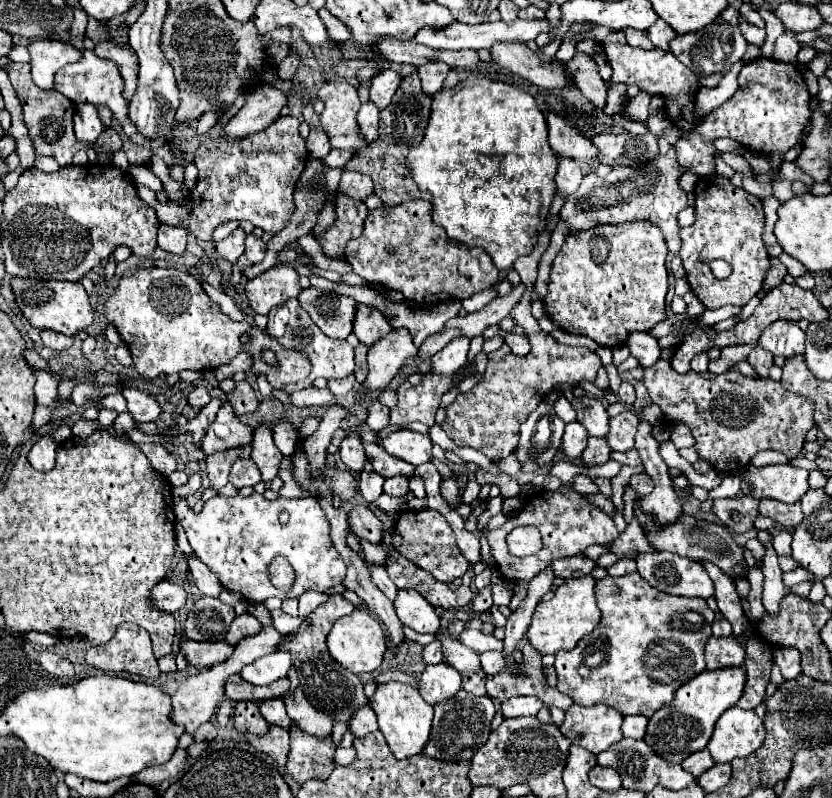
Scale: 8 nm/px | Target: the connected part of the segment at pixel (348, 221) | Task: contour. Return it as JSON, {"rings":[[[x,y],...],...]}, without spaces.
{"rings":[[[338,194],[336,200],[336,222],[334,226],[318,240],[328,258],[344,256],[344,246],[348,240],[358,238],[364,228],[368,208],[364,202]]]}

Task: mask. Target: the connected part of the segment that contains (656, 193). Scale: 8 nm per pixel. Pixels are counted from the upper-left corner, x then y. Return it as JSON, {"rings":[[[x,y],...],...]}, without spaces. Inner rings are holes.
{"rings":[[[670,148],[668,154],[658,154],[654,160],[640,168],[626,168],[626,166],[614,166],[608,176],[598,178],[594,174],[584,176],[578,190],[566,200],[566,204],[560,210],[560,218],[568,226],[568,234],[580,234],[590,228],[596,228],[600,224],[626,224],[634,220],[646,220],[656,224],[666,240],[666,246],[672,254],[678,254],[680,250],[680,228],[678,228],[678,212],[684,210],[686,204],[686,192],[680,188],[680,176],[686,170],[680,166],[676,150]]]}

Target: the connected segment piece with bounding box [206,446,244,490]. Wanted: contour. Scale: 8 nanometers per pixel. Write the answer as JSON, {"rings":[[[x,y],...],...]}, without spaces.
{"rings":[[[236,446],[226,452],[214,452],[214,454],[206,456],[206,474],[208,474],[210,486],[214,490],[220,490],[222,486],[228,484],[230,468],[236,462],[236,458],[242,454],[242,450],[244,450],[244,446]]]}

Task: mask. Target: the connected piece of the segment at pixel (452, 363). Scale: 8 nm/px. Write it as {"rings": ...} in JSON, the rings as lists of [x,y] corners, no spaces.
{"rings":[[[456,336],[452,342],[448,342],[440,352],[432,356],[432,370],[434,372],[456,372],[466,364],[470,338]]]}

